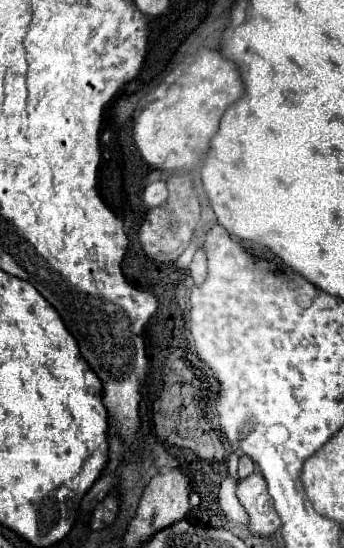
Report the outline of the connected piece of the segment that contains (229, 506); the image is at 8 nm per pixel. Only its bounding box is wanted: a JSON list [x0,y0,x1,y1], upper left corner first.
[218,473,246,523]

